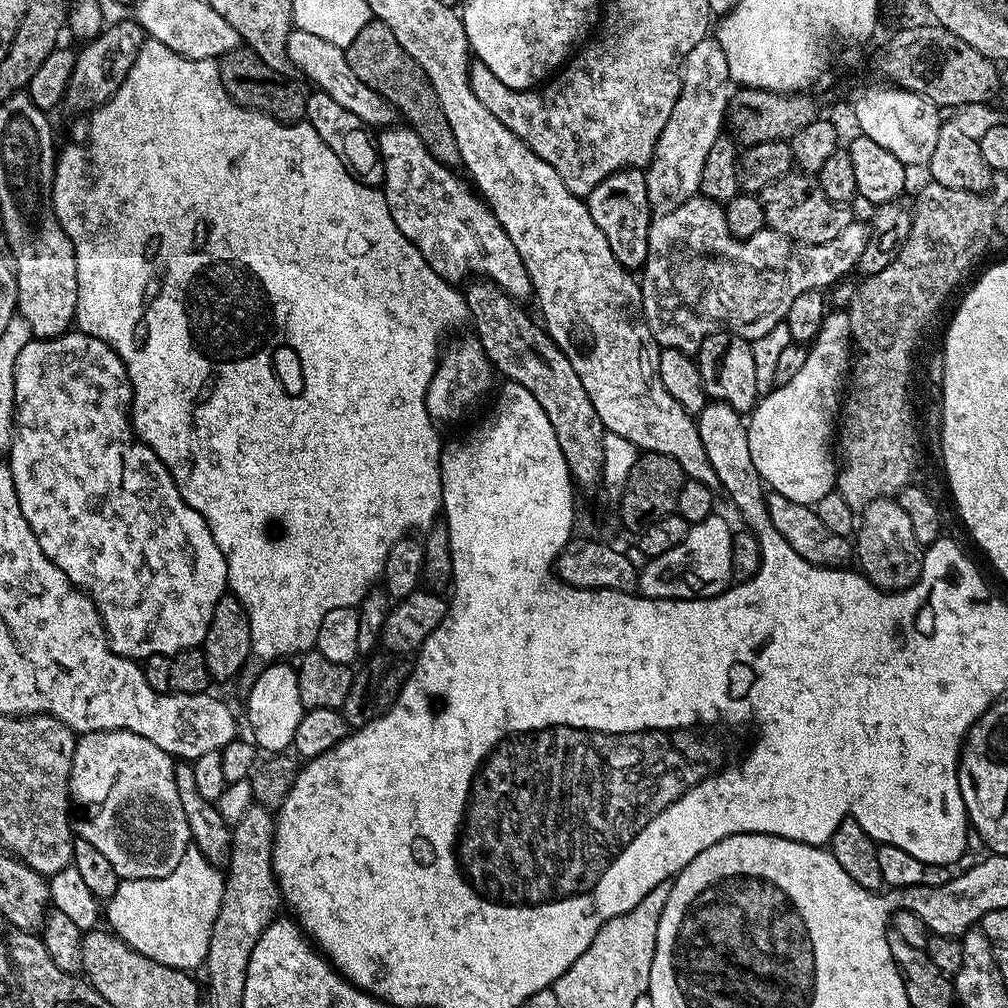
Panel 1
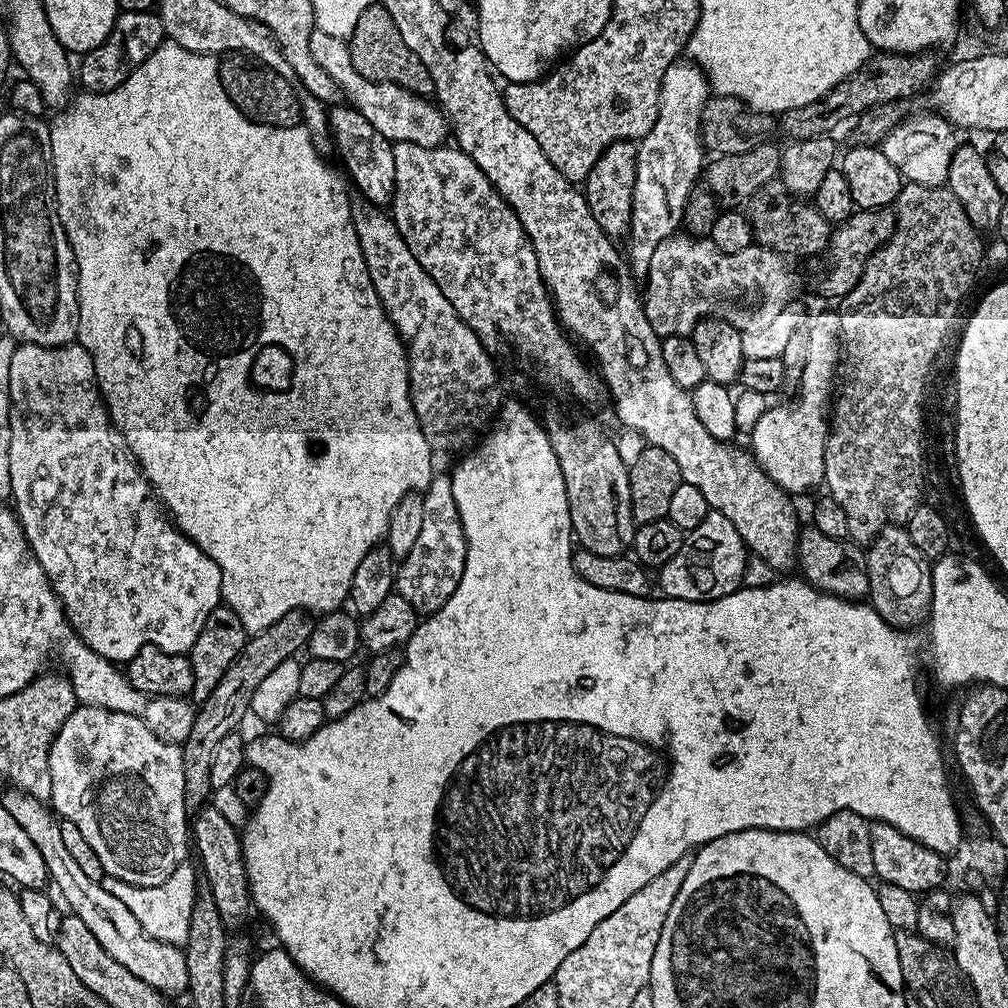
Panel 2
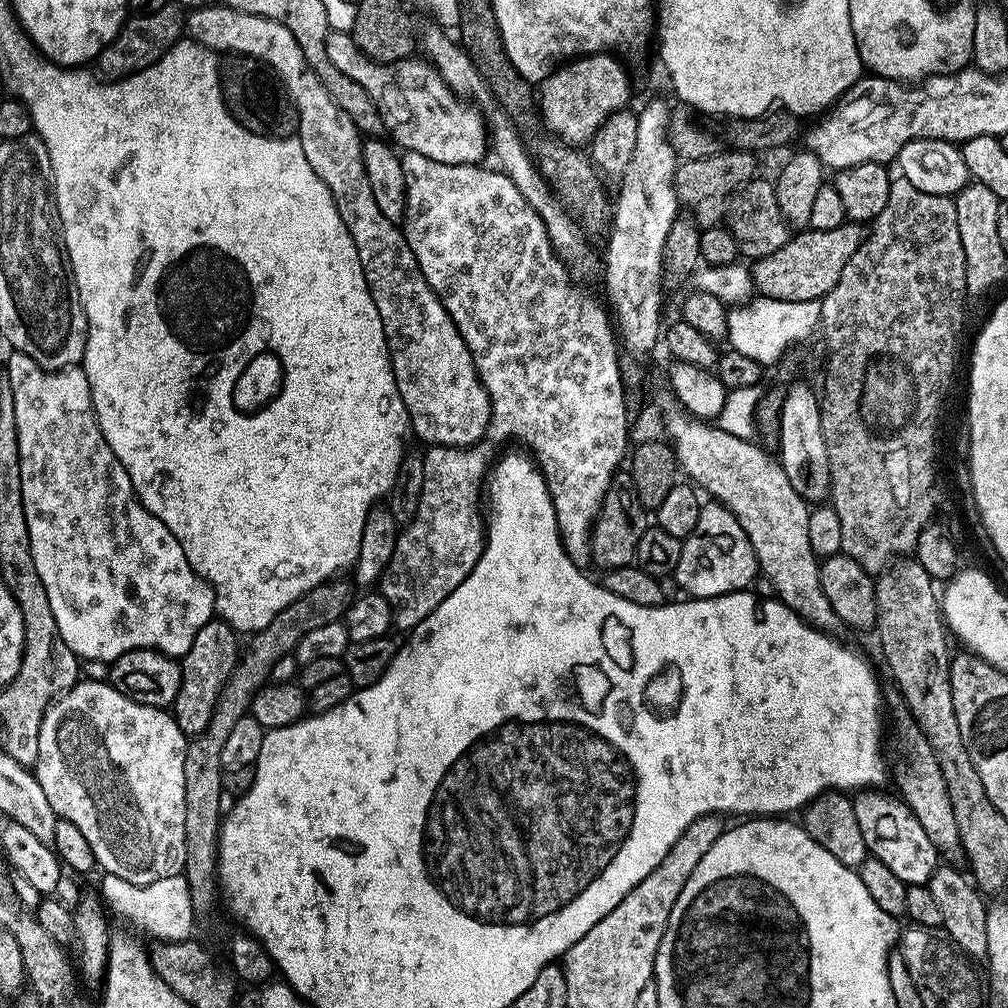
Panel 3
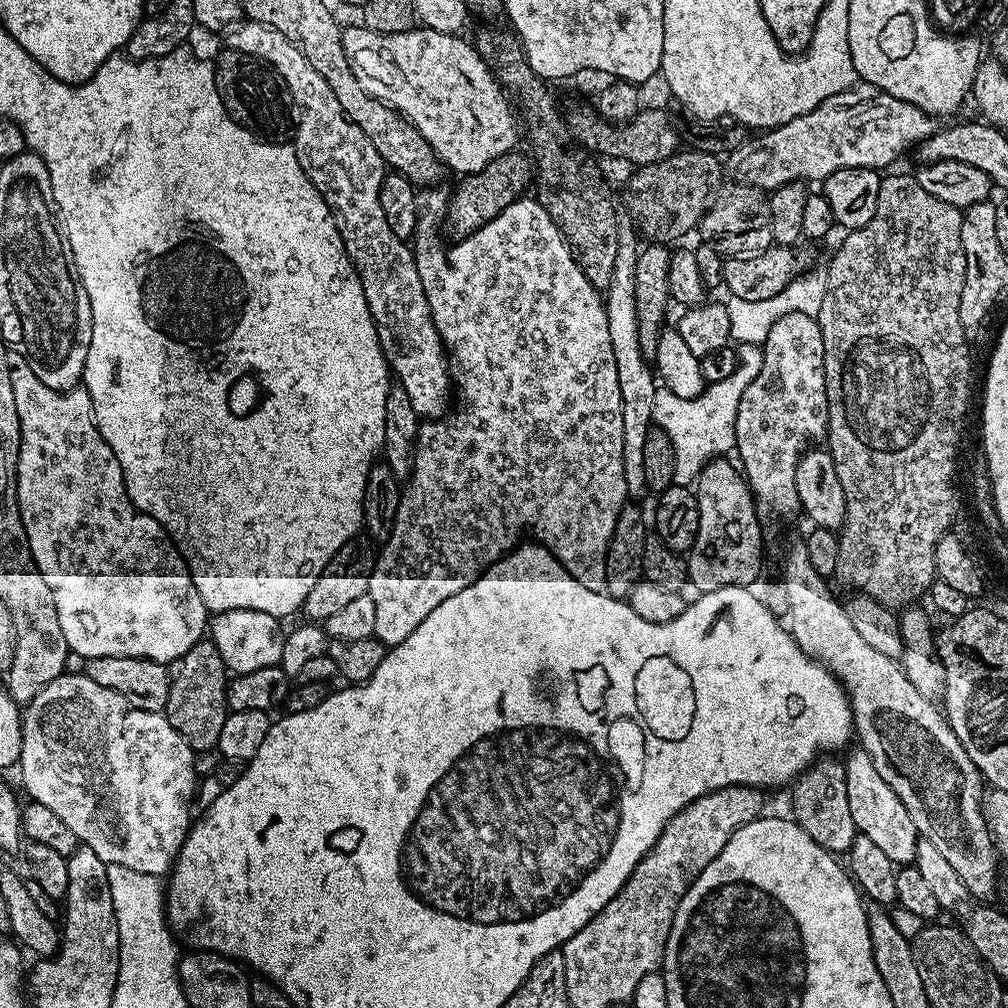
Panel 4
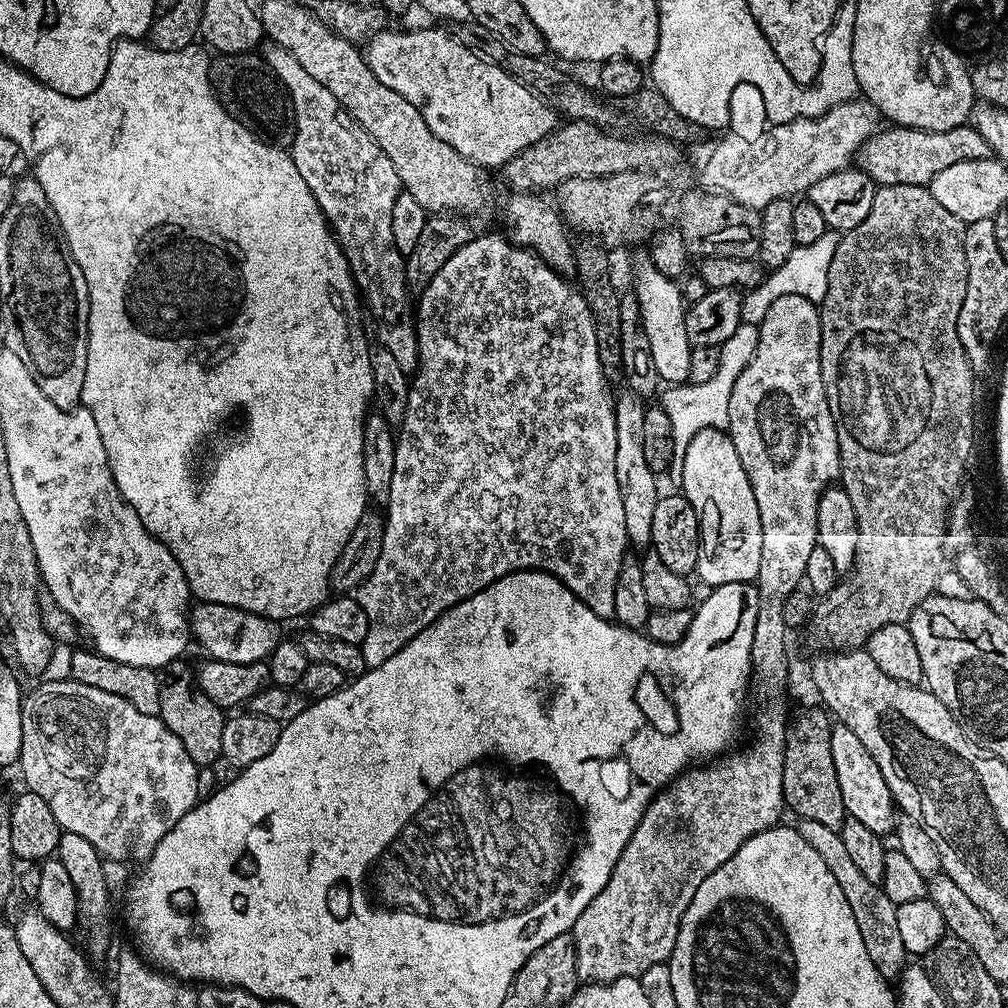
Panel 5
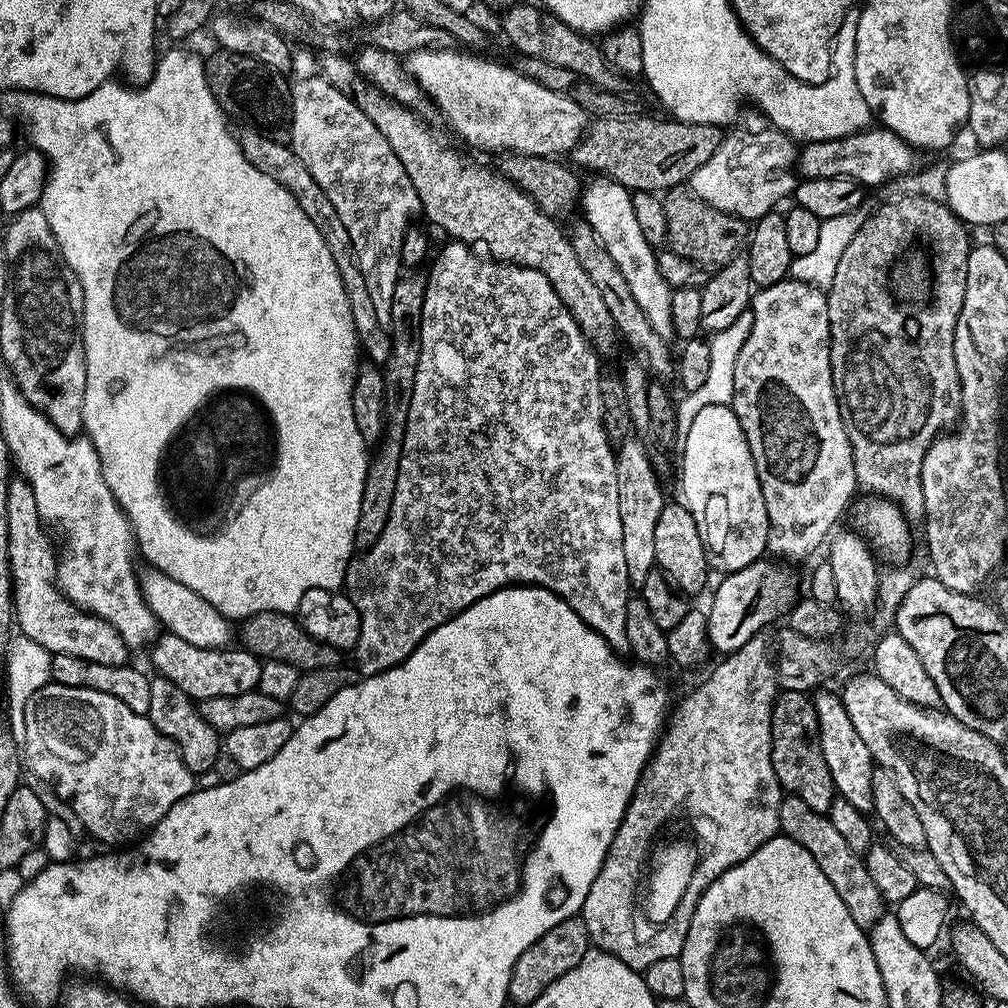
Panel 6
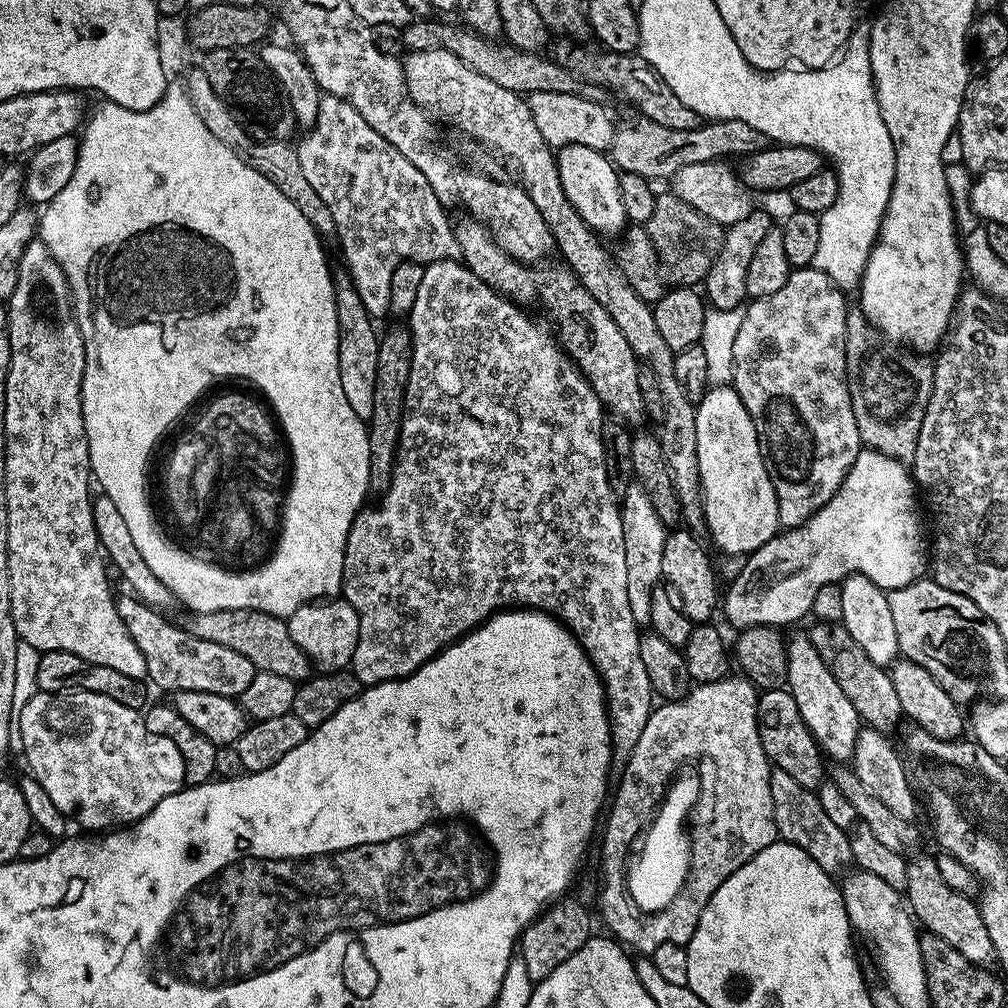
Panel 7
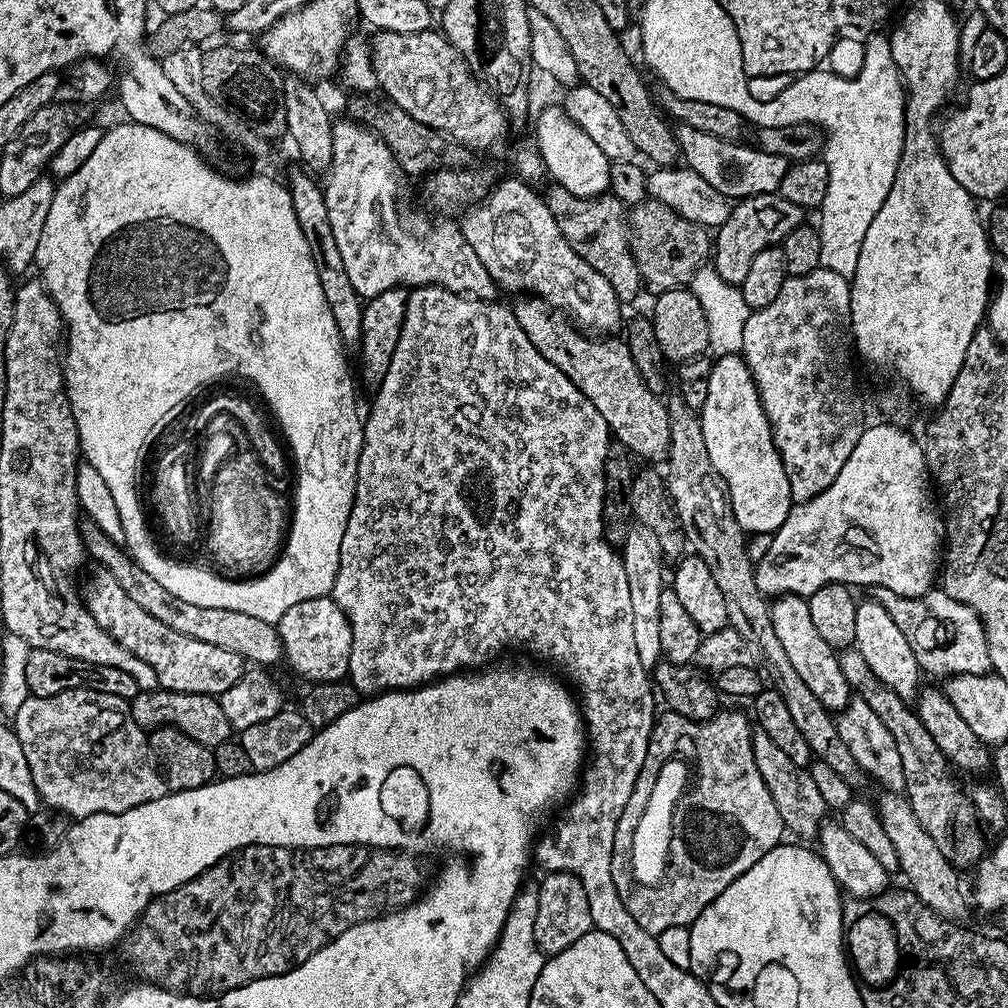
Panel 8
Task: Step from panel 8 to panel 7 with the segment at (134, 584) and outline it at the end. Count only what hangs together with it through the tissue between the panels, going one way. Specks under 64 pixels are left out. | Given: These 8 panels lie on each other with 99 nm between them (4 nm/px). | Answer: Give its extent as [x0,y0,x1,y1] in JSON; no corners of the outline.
[186,608,314,682]

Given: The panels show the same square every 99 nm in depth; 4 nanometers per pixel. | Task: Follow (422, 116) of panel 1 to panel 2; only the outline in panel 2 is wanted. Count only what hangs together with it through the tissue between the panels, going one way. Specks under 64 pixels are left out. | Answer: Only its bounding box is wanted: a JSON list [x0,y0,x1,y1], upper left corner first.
[347,2,436,97]

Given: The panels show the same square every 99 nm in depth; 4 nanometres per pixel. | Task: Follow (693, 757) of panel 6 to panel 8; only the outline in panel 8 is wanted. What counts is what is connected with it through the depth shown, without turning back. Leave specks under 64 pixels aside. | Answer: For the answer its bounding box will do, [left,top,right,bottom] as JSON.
[616,710,786,937]

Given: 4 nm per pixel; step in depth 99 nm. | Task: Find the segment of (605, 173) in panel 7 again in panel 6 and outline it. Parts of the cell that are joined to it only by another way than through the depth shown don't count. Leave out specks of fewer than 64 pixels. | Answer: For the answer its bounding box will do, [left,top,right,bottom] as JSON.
[580,177,675,340]

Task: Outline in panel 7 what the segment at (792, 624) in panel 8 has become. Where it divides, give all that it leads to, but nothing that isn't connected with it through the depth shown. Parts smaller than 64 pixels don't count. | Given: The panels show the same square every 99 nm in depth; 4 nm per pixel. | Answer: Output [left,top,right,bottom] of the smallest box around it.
[786,634,862,761]

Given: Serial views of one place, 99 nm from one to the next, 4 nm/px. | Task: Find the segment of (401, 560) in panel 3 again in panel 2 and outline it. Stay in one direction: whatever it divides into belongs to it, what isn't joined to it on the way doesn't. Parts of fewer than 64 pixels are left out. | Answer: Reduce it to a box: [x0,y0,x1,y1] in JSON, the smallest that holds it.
[394,475,468,614]

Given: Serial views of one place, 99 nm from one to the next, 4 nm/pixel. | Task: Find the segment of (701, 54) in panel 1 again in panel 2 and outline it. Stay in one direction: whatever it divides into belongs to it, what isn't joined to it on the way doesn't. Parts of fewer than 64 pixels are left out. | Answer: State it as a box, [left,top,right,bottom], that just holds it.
[626,64,710,278]

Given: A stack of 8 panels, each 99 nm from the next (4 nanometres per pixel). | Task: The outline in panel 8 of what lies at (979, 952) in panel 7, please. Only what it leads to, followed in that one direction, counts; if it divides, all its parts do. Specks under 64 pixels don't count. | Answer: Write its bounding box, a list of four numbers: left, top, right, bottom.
[878,790,968,922]

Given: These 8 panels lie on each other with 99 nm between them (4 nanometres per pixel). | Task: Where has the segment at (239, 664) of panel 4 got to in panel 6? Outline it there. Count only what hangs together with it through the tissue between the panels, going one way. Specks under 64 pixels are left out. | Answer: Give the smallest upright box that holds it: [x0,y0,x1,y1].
[138,566,233,649]

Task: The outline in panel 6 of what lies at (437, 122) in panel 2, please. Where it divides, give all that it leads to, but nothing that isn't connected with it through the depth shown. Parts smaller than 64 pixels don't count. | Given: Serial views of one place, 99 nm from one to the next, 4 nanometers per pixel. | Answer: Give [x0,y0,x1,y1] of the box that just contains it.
[403,48,590,158]

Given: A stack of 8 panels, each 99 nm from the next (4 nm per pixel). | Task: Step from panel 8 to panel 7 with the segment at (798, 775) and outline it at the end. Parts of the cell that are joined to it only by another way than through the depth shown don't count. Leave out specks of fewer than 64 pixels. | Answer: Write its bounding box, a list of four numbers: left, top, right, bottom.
[770,767,853,874]

